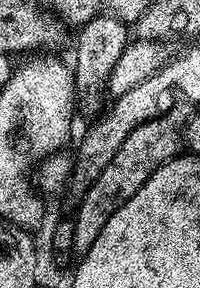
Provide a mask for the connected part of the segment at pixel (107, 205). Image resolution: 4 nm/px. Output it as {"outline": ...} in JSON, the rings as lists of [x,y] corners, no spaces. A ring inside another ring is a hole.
{"outline":[[[172,118],[148,119],[142,125],[138,125],[138,129],[134,129],[134,133],[130,133],[126,141],[122,141],[118,153],[114,153],[114,161],[110,161],[110,165],[106,165],[102,173],[98,173],[98,181],[94,181],[94,185],[90,185],[90,189],[86,189],[86,193],[75,204],[76,215],[74,214],[72,223],[74,225],[73,241],[77,252],[88,251],[90,245],[98,241],[98,233],[106,229],[106,221],[114,217],[117,209],[126,201],[130,201],[130,197],[138,193],[142,184],[159,167],[181,154],[182,123],[181,120]]]}

